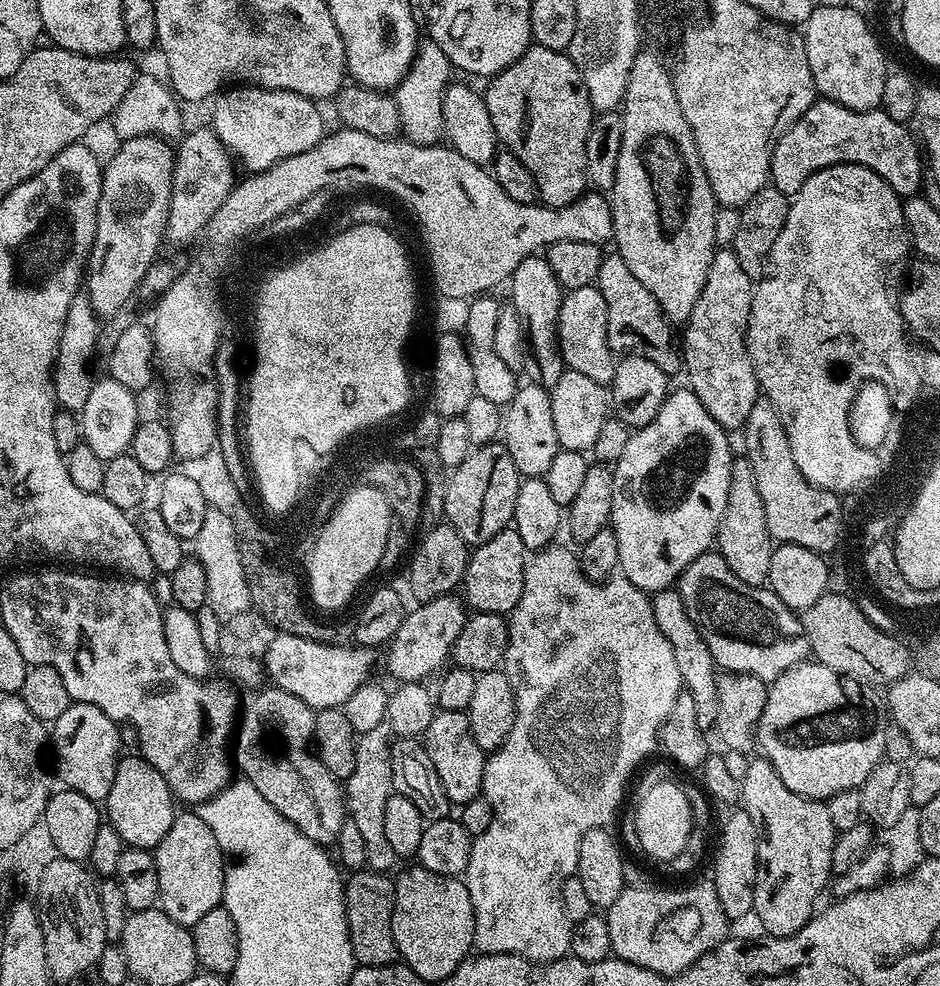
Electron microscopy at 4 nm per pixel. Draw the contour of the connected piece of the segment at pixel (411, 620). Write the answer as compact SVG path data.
M456 594L426 600L417 603L415 607L416 609L413 612L411 609L405 615L402 626L398 626L395 636L392 637L386 648L386 651L388 651L388 672L396 679L396 682L424 682L429 679L427 676L431 672L437 671L436 673L439 673L444 659L449 659L452 648L455 645L455 640L459 637L459 632L463 629L466 621L465 601Z

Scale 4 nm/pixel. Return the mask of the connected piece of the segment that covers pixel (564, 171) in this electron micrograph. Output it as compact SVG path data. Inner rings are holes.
M533 43L506 70L487 81L488 89L482 95L486 102L486 110L490 110L490 122L494 122L497 141L507 151L514 153L534 174L536 195L550 208L561 208L584 195L589 187L588 167L586 166L586 138L590 134L590 126L594 119L594 109L586 82L578 66L572 61L567 51L550 50L546 46Z

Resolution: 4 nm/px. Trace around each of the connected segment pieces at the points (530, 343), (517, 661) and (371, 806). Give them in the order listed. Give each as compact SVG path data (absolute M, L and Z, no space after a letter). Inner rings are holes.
M537 254L527 256L519 266L512 271L510 285L512 284L511 304L516 307L516 313L520 316L520 322L524 326L527 347L530 356L536 359L536 372L539 383L545 388L551 389L558 378L566 370L564 359L560 353L560 343L556 341L556 323L558 322L558 310L562 299L562 289L554 270L550 270L547 259Z
M549 546L541 548L536 556L524 566L524 585L522 598L518 598L518 606L507 617L508 645L505 648L502 670L514 690L516 717L514 726L503 744L491 753L484 761L484 787L482 795L492 807L492 821L481 836L475 837L470 850L469 864L466 866L462 879L470 894L470 902L474 906L474 938L472 943L475 951L480 954L497 956L510 954L521 956L533 964L545 966L563 960L572 950L573 921L566 918L566 910L562 906L562 887L571 876L576 875L578 866L578 846L582 842L582 834L586 830L594 830L611 825L620 803L624 800L624 787L632 776L632 771L651 754L657 751L660 730L663 728L674 702L682 691L682 681L678 662L674 662L674 650L670 642L658 630L658 622L654 622L654 610L649 593L642 591L623 578L609 578L594 581L585 574L575 551L568 548Z
M387 723L374 726L374 730L359 733L356 742L354 770L343 785L347 819L358 826L366 845L366 865L373 872L391 873L398 857L386 839L386 802L394 794L392 787L392 746L394 737Z

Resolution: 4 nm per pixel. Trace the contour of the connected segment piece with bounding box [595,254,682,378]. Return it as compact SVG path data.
M619 254L605 255L602 266L596 275L595 287L600 289L602 298L606 298L606 314L608 315L608 341L617 353L631 354L650 358L658 370L662 370L670 378L675 377L682 368L682 352L678 340L672 337L673 325L666 317L658 298L630 274L630 266L622 262Z

